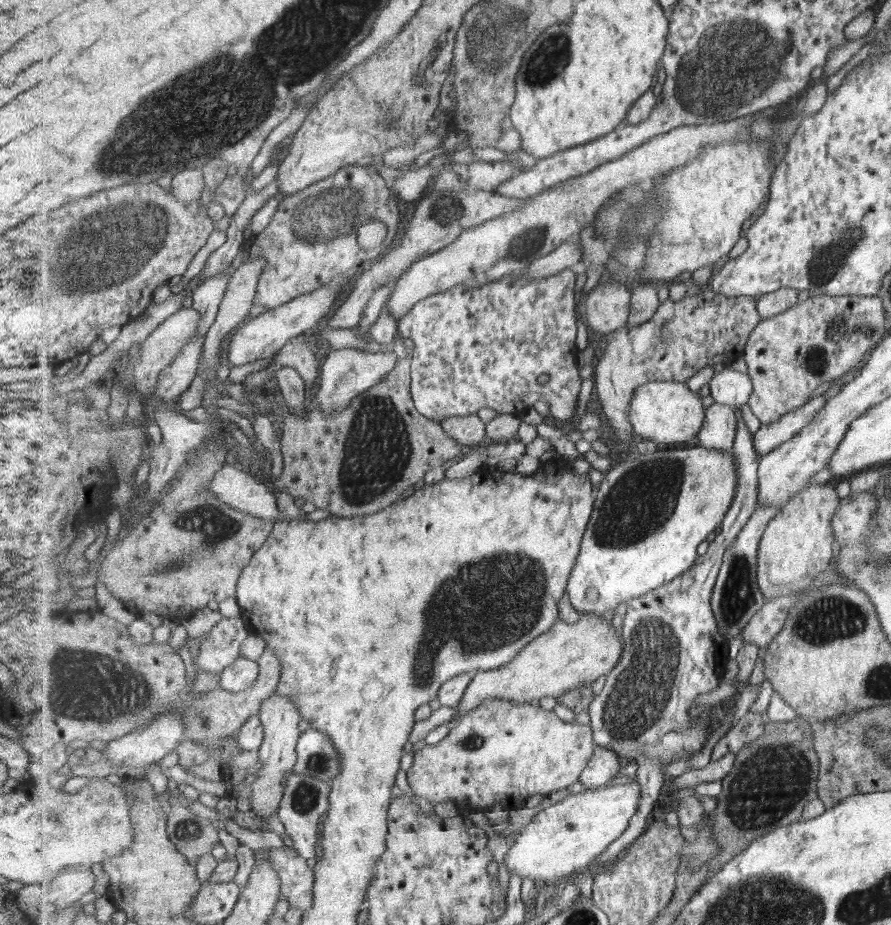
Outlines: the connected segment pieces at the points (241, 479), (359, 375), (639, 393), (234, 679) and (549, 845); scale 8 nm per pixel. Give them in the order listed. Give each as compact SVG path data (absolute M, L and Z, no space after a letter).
M227 463L209 482L207 491L252 516L277 523L281 521L281 510L277 506L275 490L258 482L247 469L235 463Z
M354 348L330 350L327 359L323 362L322 378L316 389L319 392L317 393L319 412L323 412L325 416L341 412L343 408L349 406L353 398L369 390L369 387L380 384L383 378L395 367L397 359L399 356L395 350L389 353L371 353Z
M656 381L640 387L635 391L630 413L634 432L643 440L650 439L656 444L687 442L691 438L698 438L706 419L703 398L687 384L674 381Z
M239 657L221 673L219 692L241 692L251 687L255 683L255 679L259 678L261 670L258 660Z
M637 779L629 784L567 795L562 801L539 811L531 822L520 831L519 837L509 843L509 850L504 859L507 871L511 875L519 875L523 880L542 880L550 886L575 871L586 869L603 852L606 852L606 848L611 846L611 843L623 835L623 832L629 827L631 818L634 818L635 813L639 811L639 803L641 802L642 789Z

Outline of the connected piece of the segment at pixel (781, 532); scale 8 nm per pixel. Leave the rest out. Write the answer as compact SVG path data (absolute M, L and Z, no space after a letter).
M833 483L815 484L799 491L799 494L795 495L791 502L783 506L778 516L771 520L762 536L758 550L758 583L767 599L779 599L805 590L809 585L814 584L815 579L819 578L823 571L830 567L837 549L834 519L841 506L842 499L835 492Z

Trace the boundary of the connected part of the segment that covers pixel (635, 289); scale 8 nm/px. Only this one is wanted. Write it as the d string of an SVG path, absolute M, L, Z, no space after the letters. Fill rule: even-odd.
M648 282L632 285L632 312L628 324L645 324L655 318L661 304L658 287L658 284Z

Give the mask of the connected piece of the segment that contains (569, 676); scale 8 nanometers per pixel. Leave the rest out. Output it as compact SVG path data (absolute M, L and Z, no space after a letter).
M581 614L575 623L566 623L559 618L550 631L532 640L509 664L495 670L477 672L467 687L466 696L456 707L454 719L466 716L487 699L531 703L543 696L552 696L557 700L569 690L589 686L601 676L608 676L619 664L622 654L622 633L603 615Z

